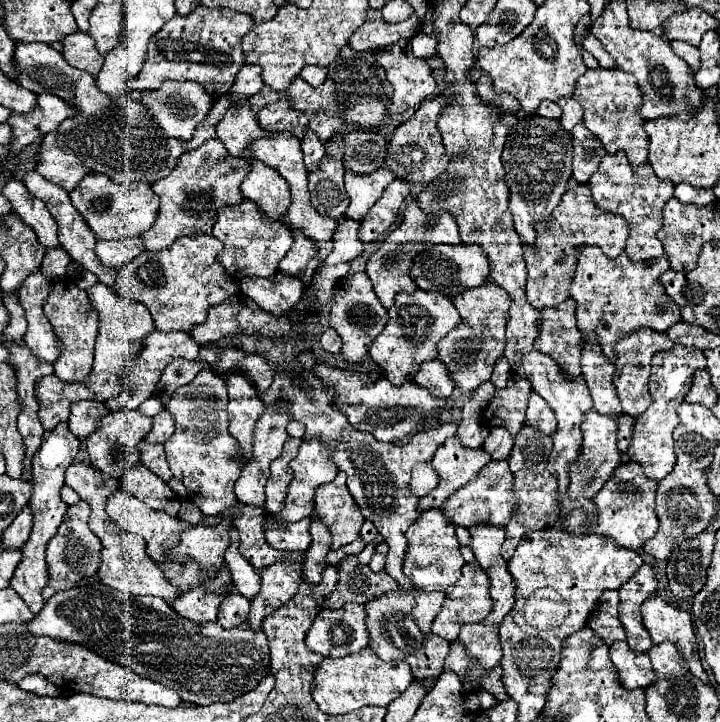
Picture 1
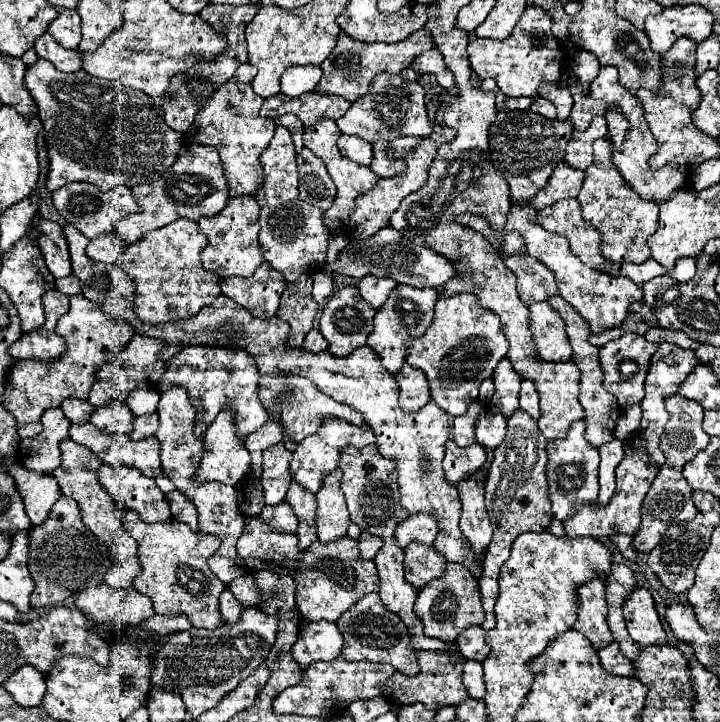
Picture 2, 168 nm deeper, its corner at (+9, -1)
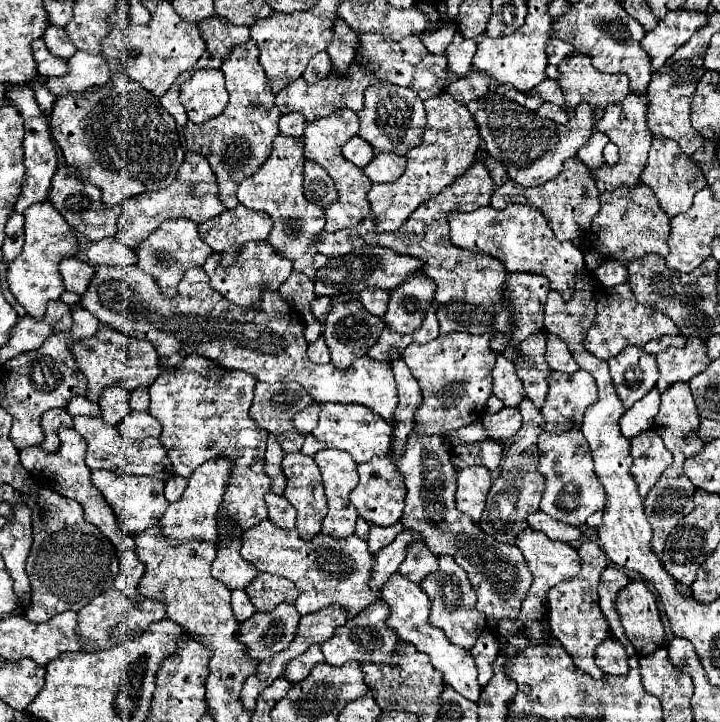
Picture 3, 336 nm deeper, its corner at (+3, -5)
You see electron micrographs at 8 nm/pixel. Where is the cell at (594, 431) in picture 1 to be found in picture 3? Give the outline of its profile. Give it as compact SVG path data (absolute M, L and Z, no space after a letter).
M565 431L561 435L541 433L539 435L539 465L537 469L545 477L545 491L541 497L539 509L553 519L579 527L585 523L589 515L595 511L601 511L605 507L605 491L593 471L593 457L589 451L589 443L585 443L585 437L581 431Z

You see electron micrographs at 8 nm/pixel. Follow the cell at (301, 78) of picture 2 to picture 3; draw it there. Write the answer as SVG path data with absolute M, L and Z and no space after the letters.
M321 51L309 61L309 65L307 65L305 73L303 73L303 79L309 81L309 83L317 83L321 77L327 75L329 69L331 69L331 59L329 59L329 55L325 51Z

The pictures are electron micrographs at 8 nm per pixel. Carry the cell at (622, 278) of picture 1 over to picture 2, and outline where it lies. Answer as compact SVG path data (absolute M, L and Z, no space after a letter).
M531 205L511 207L511 211L507 215L505 229L501 233L495 233L481 215L471 215L471 213L459 215L459 223L469 225L471 229L483 233L497 247L497 251L501 249L501 237L505 233L519 231L525 239L525 253L539 259L541 263L545 263L555 273L555 279L559 283L559 295L581 313L581 317L589 323L591 333L599 333L599 331L605 331L605 329L619 327L623 323L623 319L627 319L627 307L631 307L631 303L643 303L641 285L633 283L629 277L613 277L613 275L603 273L599 269L587 267L585 263L581 263L581 259L577 255L571 253L567 239L563 235L545 231L541 225L535 223L535 215L537 215L537 209L533 209Z

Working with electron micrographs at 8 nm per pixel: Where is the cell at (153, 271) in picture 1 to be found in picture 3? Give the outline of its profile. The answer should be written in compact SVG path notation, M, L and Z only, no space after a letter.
M165 221L153 235L143 239L137 247L137 265L151 273L155 281L161 287L161 293L165 297L175 297L177 295L177 283L181 281L183 273L191 267L201 267L205 259L213 253L213 249L199 239L197 233L197 223L193 221Z

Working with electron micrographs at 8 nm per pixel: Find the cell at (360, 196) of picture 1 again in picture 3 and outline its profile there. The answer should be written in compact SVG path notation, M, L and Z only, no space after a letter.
M337 109L335 113L327 115L323 119L311 121L305 125L305 131L303 131L305 157L319 163L329 173L329 177L335 181L337 201L331 203L329 207L325 207L325 231L329 231L329 233L339 231L339 229L347 229L347 227L355 227L357 223L361 223L371 213L371 207L367 201L371 181L363 175L363 171L357 165L345 161L345 157L341 155L341 147L351 137L355 137L357 131L359 131L357 113L353 113L349 109Z

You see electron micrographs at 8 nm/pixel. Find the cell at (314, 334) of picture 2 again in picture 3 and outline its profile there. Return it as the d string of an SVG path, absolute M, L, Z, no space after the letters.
M319 337L315 343L309 345L309 359L311 359L313 363L329 363L329 361L331 361L329 349L327 349L323 337Z

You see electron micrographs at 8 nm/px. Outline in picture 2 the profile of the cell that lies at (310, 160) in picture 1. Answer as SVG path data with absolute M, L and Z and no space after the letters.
M287 113L281 119L277 119L277 125L283 125L283 127L287 127L291 131L293 143L295 143L295 151L299 153L303 149L303 123L295 115Z

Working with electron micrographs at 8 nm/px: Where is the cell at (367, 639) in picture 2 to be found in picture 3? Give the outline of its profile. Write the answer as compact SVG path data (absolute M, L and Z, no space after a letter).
M381 599L365 607L359 615L349 619L345 625L335 629L335 635L321 645L321 651L325 655L325 663L329 665L343 665L345 661L373 661L373 663L391 663L393 651L397 647L397 635L385 625L385 619L389 615L389 605L385 605Z

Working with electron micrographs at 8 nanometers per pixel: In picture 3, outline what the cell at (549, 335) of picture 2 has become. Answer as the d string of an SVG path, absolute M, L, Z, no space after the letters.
M547 335L547 353L545 353L545 359L547 359L547 363L549 363L549 367L553 371L561 371L561 373L575 373L575 371L579 371L579 365L571 357L569 349L555 335Z

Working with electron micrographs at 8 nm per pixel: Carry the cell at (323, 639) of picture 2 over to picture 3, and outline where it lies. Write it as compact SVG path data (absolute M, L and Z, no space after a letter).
M321 645L309 647L303 655L299 655L297 659L291 659L289 665L285 665L283 677L287 677L291 683L299 683L301 679L305 679L315 663L323 661L323 653L321 653Z

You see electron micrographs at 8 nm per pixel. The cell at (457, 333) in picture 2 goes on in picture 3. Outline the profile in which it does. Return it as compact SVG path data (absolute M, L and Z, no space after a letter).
M449 333L429 343L411 343L403 353L403 361L419 381L423 401L415 413L415 435L445 435L457 431L485 415L491 393L491 371L497 353L491 351L489 335Z

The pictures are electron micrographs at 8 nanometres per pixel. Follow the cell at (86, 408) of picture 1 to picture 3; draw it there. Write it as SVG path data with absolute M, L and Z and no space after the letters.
M73 397L67 403L67 411L75 417L75 415L89 415L89 417L101 417L101 409L97 403L89 401L87 397Z

